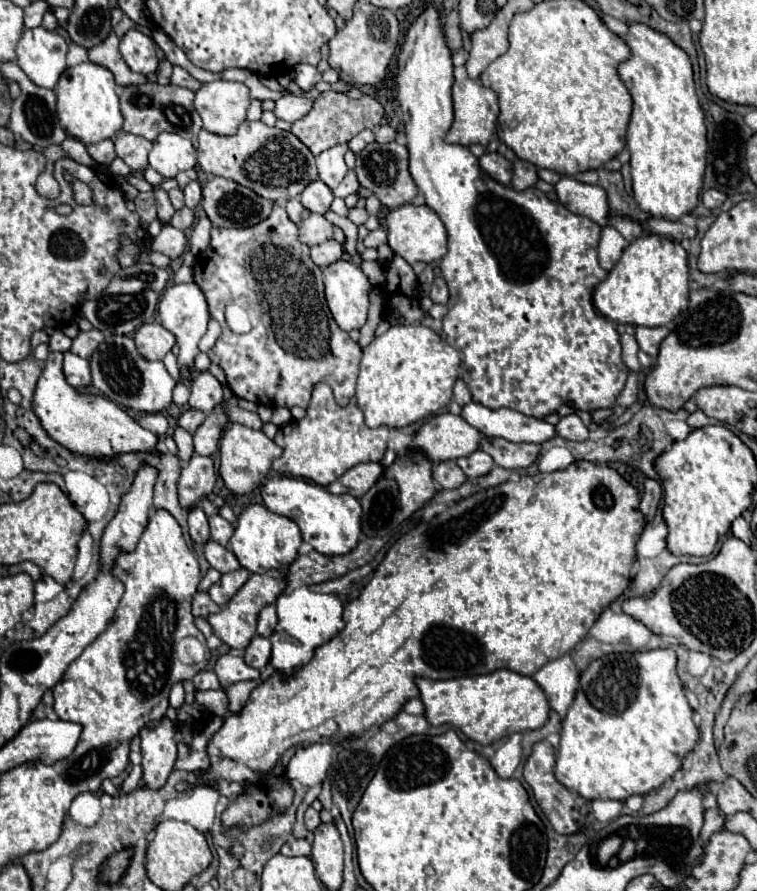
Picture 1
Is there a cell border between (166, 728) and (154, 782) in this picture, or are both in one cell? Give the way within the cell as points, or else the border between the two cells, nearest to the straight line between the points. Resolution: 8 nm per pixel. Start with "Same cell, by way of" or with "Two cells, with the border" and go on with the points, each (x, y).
Same cell, by way of (158, 741), (155, 752), (151, 768), (153, 782)

